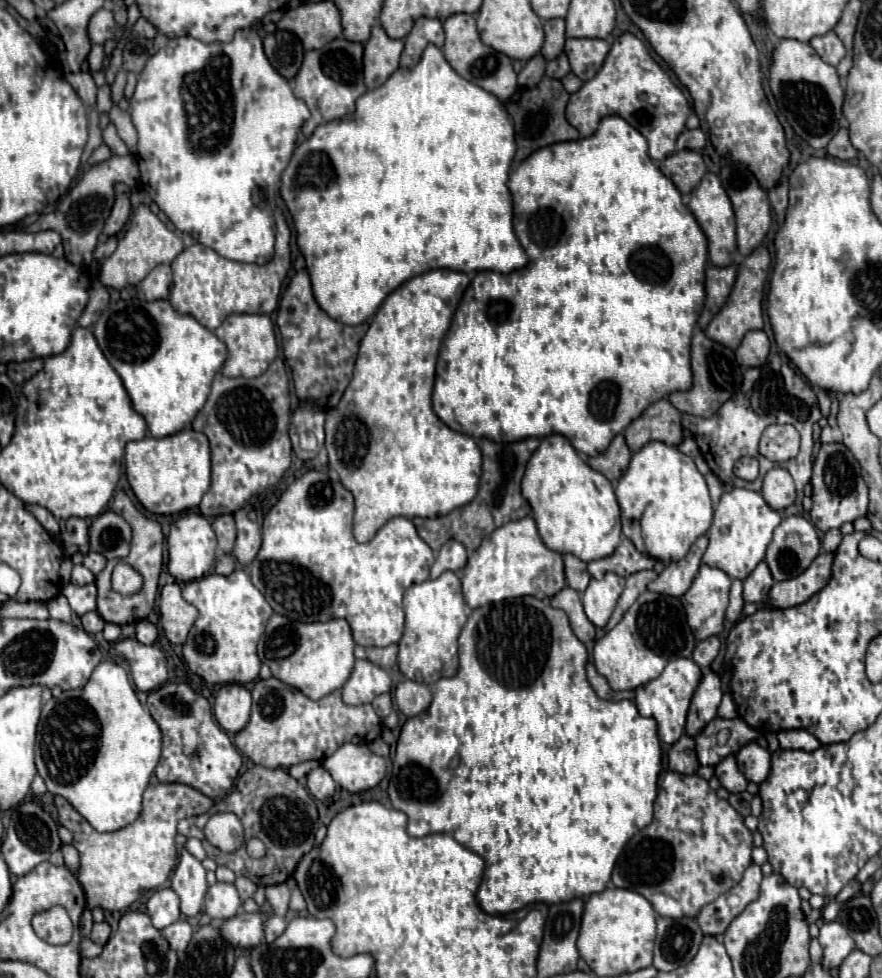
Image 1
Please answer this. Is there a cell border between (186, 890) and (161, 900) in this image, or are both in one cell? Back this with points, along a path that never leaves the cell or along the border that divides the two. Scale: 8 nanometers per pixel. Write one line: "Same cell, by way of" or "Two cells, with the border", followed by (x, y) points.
Two cells, with the border (171, 887), (177, 893), (177, 896), (179, 896), (180, 898), (180, 911), (182, 912), (183, 918)

